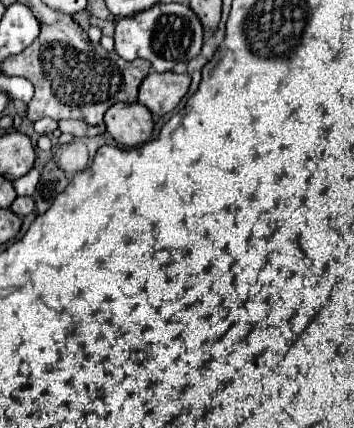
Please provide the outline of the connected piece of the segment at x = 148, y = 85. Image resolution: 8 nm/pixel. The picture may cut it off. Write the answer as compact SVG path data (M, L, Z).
M150 71L146 79L140 83L138 101L146 105L154 115L166 115L182 101L182 97L188 93L188 87L190 75L178 75L172 71Z

